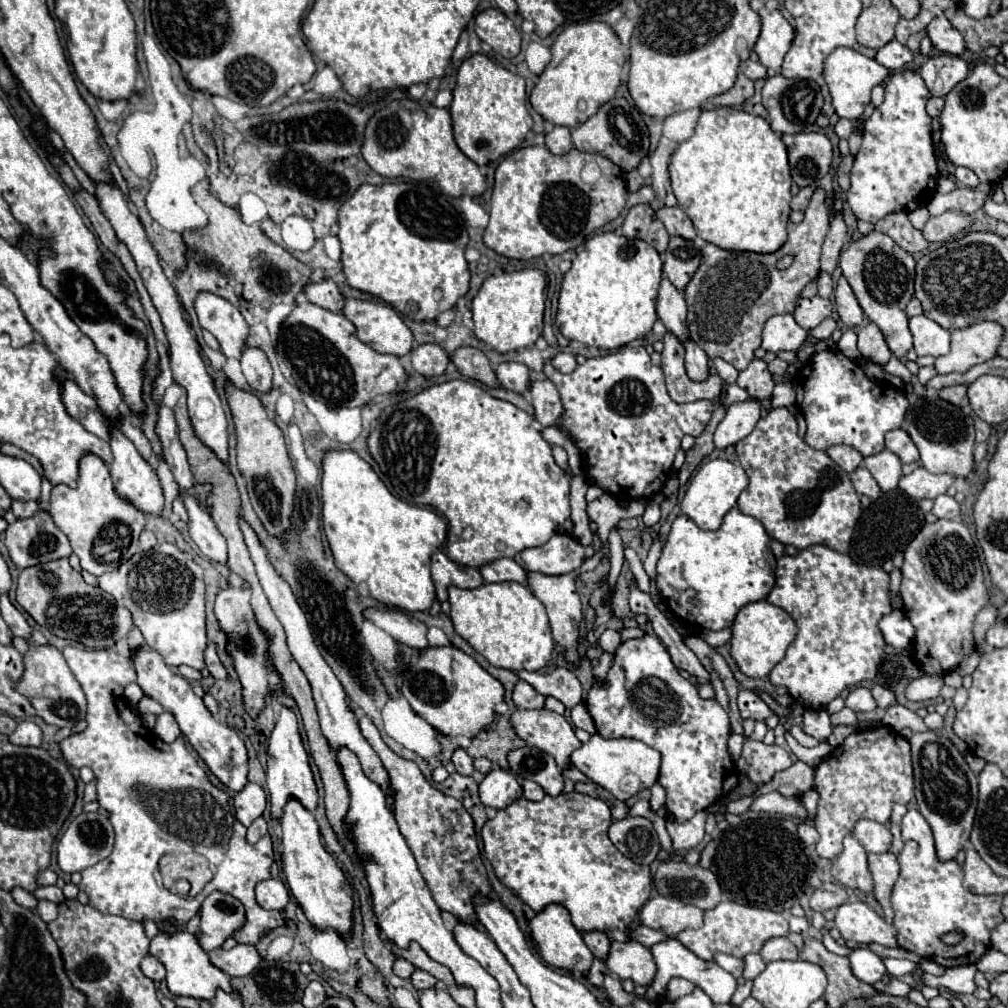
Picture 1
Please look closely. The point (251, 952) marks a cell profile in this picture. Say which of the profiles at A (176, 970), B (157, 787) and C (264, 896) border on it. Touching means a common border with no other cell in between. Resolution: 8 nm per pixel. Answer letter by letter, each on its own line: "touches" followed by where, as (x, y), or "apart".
A: touches (218, 968)
B: touches (246, 943)
C: apart

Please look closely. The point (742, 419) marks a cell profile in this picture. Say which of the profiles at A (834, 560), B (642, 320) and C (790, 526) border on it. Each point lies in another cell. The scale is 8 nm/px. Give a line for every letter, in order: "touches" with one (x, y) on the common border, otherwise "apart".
A: apart
B: apart
C: touches (748, 434)

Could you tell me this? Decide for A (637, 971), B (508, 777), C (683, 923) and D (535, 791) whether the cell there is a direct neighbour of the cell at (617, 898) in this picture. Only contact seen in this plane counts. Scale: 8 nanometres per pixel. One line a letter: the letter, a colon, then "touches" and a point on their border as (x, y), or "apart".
A: touches (620, 941)
B: touches (510, 803)
C: touches (642, 906)
D: touches (533, 800)

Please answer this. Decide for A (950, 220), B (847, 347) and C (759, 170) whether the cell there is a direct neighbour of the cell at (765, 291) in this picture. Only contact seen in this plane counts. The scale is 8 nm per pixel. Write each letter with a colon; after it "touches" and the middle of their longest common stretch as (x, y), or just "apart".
A: apart
B: apart
C: touches (753, 251)

